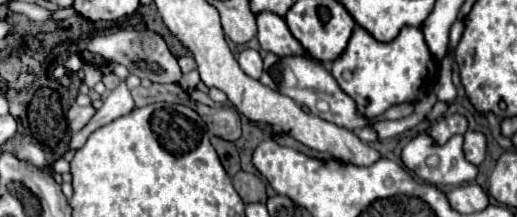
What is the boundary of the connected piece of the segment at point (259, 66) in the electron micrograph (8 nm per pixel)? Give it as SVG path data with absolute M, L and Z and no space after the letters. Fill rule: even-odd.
M245 49L245 51L241 51L241 55L239 55L239 65L241 65L241 69L243 69L249 77L253 77L253 79L259 79L261 73L263 73L263 59L261 59L259 51L255 51L255 49Z

